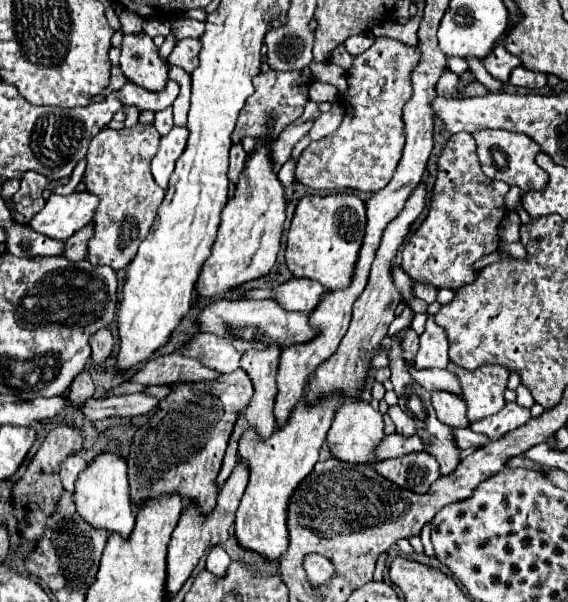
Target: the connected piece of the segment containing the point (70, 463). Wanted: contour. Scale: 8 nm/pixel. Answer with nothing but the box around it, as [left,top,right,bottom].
[60,455,86,491]

